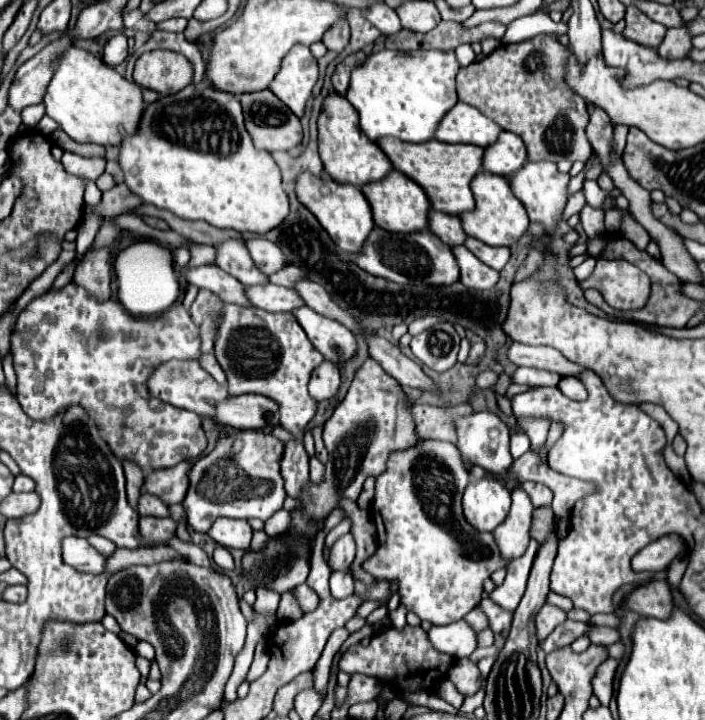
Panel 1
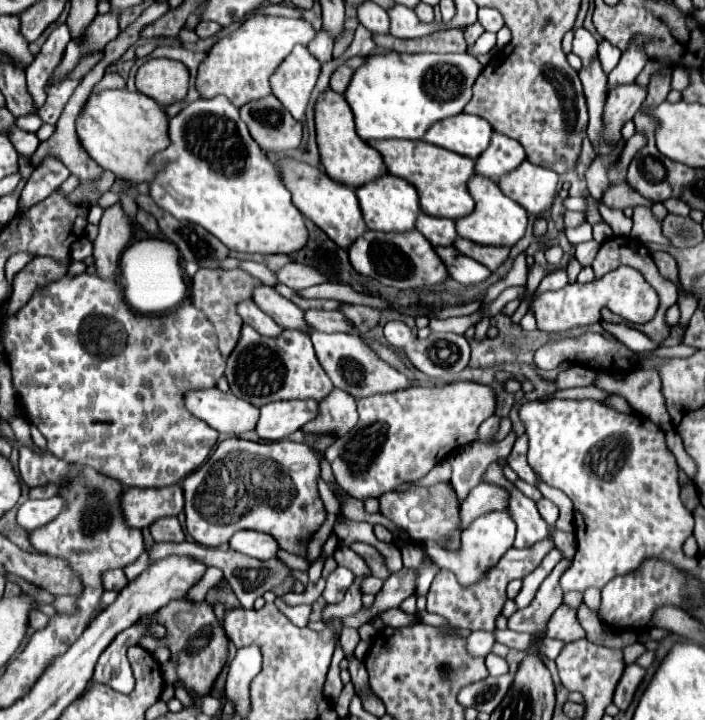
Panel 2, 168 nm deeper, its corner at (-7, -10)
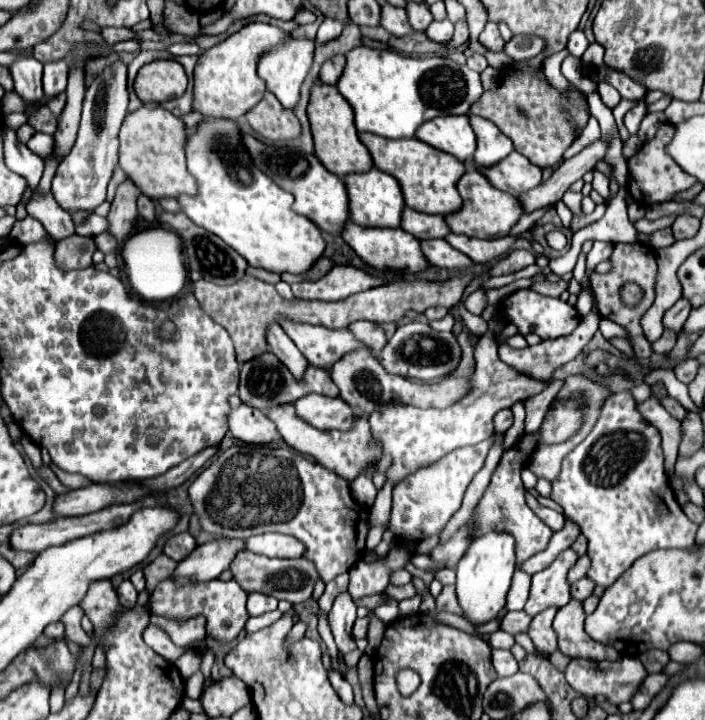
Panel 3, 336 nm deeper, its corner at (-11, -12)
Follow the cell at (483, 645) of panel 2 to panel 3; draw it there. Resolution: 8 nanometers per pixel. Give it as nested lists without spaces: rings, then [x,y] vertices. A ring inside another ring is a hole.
[[[497,630],[497,632],[493,632],[493,634],[489,636],[489,644],[491,644],[493,648],[510,649],[511,646],[515,644],[515,638],[513,638],[511,634],[503,632],[503,630]]]

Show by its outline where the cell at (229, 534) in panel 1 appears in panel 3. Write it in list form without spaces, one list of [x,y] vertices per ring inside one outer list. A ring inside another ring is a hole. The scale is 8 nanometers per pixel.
[[[259,534],[247,540],[247,550],[267,558],[299,558],[305,548],[299,540],[287,534]]]

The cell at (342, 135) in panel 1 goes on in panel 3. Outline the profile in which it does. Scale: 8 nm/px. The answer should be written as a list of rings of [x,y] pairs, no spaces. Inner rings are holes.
[[[317,82],[311,88],[311,96],[309,96],[309,106],[307,106],[307,118],[311,124],[311,134],[313,134],[313,142],[315,142],[315,156],[319,158],[319,162],[333,172],[335,176],[347,176],[347,174],[355,174],[355,172],[367,172],[373,168],[371,162],[371,154],[369,150],[361,144],[359,136],[357,136],[357,128],[353,124],[353,108],[349,106],[349,102],[339,94],[339,90],[335,86]]]

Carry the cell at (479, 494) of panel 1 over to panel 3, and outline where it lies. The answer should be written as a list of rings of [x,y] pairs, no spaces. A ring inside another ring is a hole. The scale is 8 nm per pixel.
[[[487,532],[473,540],[465,556],[457,564],[457,600],[463,610],[463,618],[473,626],[483,626],[505,608],[505,596],[515,572],[515,540],[505,532]]]

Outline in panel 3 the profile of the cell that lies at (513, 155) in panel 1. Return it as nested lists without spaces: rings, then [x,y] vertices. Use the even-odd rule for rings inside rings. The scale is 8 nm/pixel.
[[[467,114],[471,120],[471,128],[475,128],[477,150],[473,154],[473,162],[477,168],[487,168],[503,160],[509,152],[513,152],[513,142],[489,120]]]

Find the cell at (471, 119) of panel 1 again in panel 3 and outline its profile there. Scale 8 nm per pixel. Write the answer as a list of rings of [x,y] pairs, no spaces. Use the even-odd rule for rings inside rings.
[[[441,116],[439,120],[427,120],[427,124],[419,126],[415,136],[421,142],[447,152],[461,162],[469,160],[477,148],[475,134],[467,116]]]

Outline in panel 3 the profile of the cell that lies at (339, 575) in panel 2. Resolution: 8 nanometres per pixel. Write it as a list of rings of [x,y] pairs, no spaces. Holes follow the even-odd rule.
[[[349,592],[345,594],[339,594],[333,602],[333,608],[331,612],[327,614],[327,620],[329,620],[329,628],[331,628],[331,634],[335,638],[335,644],[341,652],[351,652],[355,650],[355,640],[351,636],[351,628],[353,628],[353,622],[355,622],[357,614],[355,614],[355,604],[349,596]]]

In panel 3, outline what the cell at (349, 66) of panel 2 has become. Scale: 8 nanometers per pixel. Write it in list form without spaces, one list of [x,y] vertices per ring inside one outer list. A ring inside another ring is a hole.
[[[331,56],[323,66],[321,66],[321,72],[319,72],[319,80],[325,82],[325,84],[335,84],[343,72],[343,66],[345,66],[345,58],[343,56]]]

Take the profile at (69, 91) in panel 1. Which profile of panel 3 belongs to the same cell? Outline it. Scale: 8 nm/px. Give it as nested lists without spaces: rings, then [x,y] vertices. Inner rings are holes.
[[[151,104],[151,108],[141,106],[139,110],[125,116],[119,140],[121,140],[119,166],[141,188],[145,196],[149,196],[151,200],[179,198],[183,194],[195,196],[197,184],[195,178],[187,172],[185,162],[187,128],[181,118],[173,116],[171,112],[155,104]]]

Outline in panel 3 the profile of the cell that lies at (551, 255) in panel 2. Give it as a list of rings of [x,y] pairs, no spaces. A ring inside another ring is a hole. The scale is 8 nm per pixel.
[[[527,231],[526,233],[520,234],[520,235],[517,235],[517,236],[503,236],[503,238],[499,238],[499,240],[475,240],[475,238],[469,238],[469,236],[459,236],[459,234],[453,234],[453,232],[451,232],[451,234],[449,234],[449,236],[447,236],[447,238],[445,238],[445,240],[447,240],[447,242],[449,242],[449,244],[451,244],[451,246],[453,246],[453,248],[457,248],[457,250],[459,250],[459,252],[463,252],[463,254],[465,254],[465,256],[469,256],[469,258],[471,258],[471,260],[473,260],[473,262],[489,262],[489,260],[493,260],[493,258],[497,258],[497,256],[499,256],[499,254],[503,254],[503,252],[507,252],[507,250],[509,250],[509,248],[511,248],[511,246],[513,246],[513,242],[515,242],[515,240],[517,239],[518,236],[528,236],[528,240],[531,242],[532,247],[533,247],[535,253],[536,253],[537,255],[542,255],[543,252],[544,252],[543,247],[542,247],[539,243],[535,242],[535,241],[533,240],[533,237],[532,237],[532,236],[529,236],[529,235],[532,235],[532,234],[530,233],[530,231]]]

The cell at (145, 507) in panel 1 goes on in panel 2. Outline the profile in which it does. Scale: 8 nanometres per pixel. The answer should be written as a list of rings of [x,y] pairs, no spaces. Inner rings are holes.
[[[159,518],[149,526],[153,540],[157,542],[183,542],[185,534],[177,518]]]

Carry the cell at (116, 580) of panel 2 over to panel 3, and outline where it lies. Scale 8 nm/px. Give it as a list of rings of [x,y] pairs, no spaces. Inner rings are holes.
[[[125,580],[119,588],[117,588],[117,594],[119,594],[119,600],[123,606],[135,606],[137,604],[137,590],[133,588],[133,584],[129,580]]]

